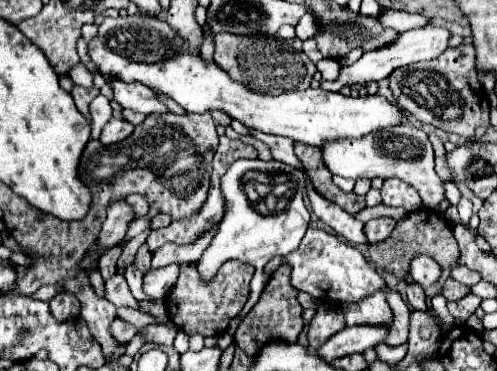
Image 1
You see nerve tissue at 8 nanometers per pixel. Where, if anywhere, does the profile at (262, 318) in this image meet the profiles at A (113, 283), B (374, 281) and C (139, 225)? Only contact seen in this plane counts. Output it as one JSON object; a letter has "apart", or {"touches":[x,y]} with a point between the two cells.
{"A":"apart","B":{"touches":[290,276]},"C":"apart"}

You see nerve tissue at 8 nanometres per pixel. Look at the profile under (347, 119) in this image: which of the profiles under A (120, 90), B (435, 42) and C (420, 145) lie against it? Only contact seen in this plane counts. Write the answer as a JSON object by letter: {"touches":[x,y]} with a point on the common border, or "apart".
{"A":{"touches":[132,82]},"B":{"touches":[328,91]},"C":{"touches":[362,136]}}

